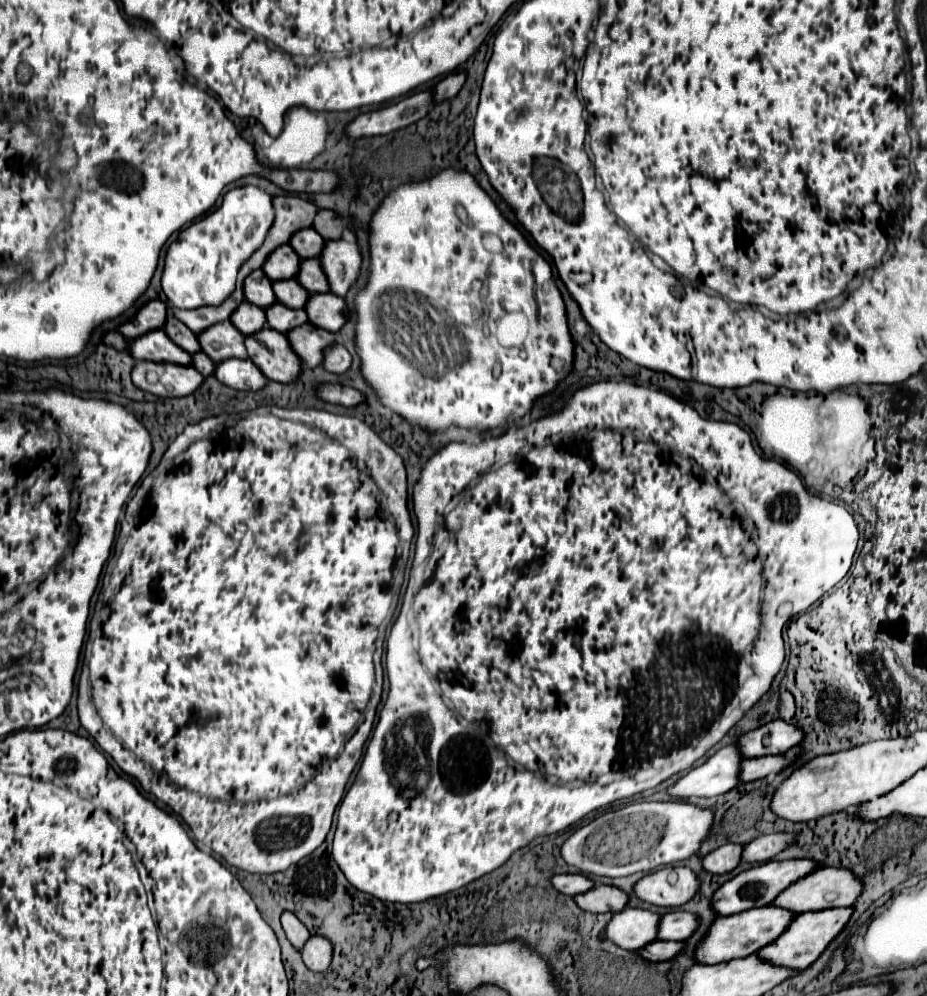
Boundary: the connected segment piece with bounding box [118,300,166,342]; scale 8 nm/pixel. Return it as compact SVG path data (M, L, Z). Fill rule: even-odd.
M150 300L144 306L140 306L140 310L128 322L124 322L118 330L130 342L142 336L144 332L162 328L164 320L166 320L166 304L160 300Z

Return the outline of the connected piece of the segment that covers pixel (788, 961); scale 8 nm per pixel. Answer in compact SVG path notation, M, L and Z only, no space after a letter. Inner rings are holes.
M832 908L832 910L796 914L794 920L790 922L790 926L776 938L776 942L766 944L766 948L762 948L756 954L764 956L764 960L768 960L770 964L784 964L786 968L804 970L824 952L828 942L844 928L850 914L852 914L852 908Z

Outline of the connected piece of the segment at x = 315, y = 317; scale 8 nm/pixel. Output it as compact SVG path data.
M330 292L312 294L308 298L308 304L304 306L308 320L312 324L316 324L318 328L324 328L328 332L338 332L342 328L342 324L346 322L344 308L346 308L344 298L330 294Z

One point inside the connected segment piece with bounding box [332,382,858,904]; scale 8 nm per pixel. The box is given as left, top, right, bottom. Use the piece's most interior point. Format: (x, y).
(583, 563)

